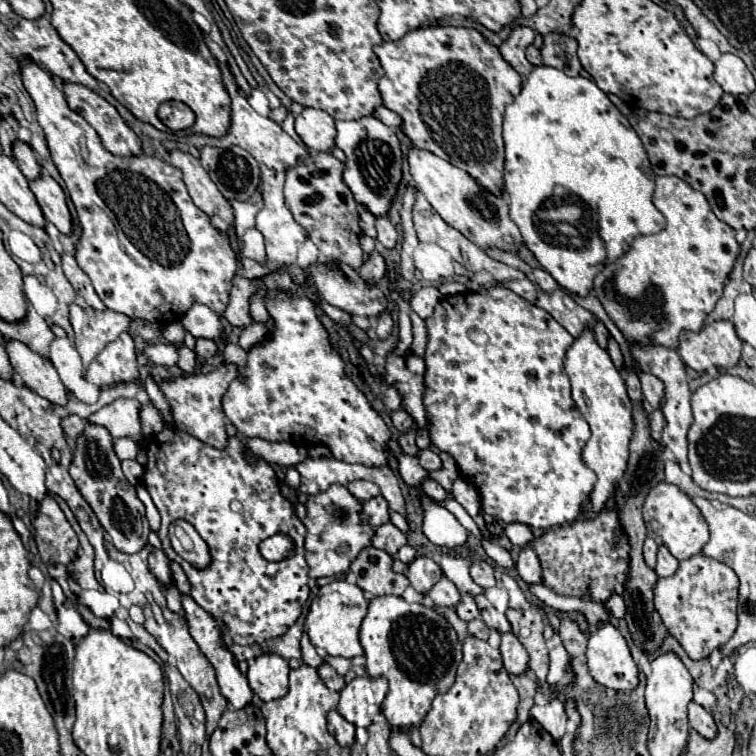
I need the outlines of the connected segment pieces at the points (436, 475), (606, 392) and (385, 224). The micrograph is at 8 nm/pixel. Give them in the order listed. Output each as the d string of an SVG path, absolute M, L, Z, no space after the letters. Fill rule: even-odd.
M441 452L439 456L441 456L441 460L443 460L443 468L437 470L437 472L431 472L431 478L437 480L445 490L451 490L453 480L459 476L457 464L455 464L455 460L453 460L447 452Z
M585 328L581 336L575 338L575 342L569 346L565 354L563 366L571 380L573 400L591 428L591 438L585 444L581 458L597 476L589 502L591 510L599 512L605 506L607 498L611 496L615 482L619 482L625 472L625 464L629 458L629 440L633 434L633 414L631 414L633 404L627 396L621 372L613 366L609 352L597 344L593 328Z
M377 216L377 240L385 246L385 248L393 248L397 244L397 230L391 224L391 220L387 216Z

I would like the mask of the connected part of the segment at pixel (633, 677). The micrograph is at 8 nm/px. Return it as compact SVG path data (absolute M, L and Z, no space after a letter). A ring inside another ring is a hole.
M601 622L589 636L587 666L591 676L611 690L633 690L639 682L629 646L611 622Z

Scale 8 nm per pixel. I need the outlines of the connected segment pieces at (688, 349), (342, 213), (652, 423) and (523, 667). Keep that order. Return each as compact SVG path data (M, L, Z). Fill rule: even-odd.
M717 320L699 332L681 332L677 352L687 368L705 372L709 366L735 366L741 356L741 344L735 326L729 320Z
M331 150L305 154L285 174L285 202L293 218L307 230L309 238L319 248L319 262L345 262L353 268L363 264L363 250L359 246L359 214L355 210L353 194L341 180L343 164Z
M653 410L653 412L649 414L649 428L651 428L651 436L653 436L655 440L661 440L661 430L663 430L663 426L665 426L663 414L661 414L659 410Z
M501 634L501 656L509 674L521 676L529 668L529 654L513 634Z

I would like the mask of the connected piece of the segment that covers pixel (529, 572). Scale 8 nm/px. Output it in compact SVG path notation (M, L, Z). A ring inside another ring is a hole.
M527 544L523 546L517 562L515 562L515 568L519 572L519 576L531 584L531 582L541 582L541 566L539 566L539 560L537 560L537 554L535 550Z

